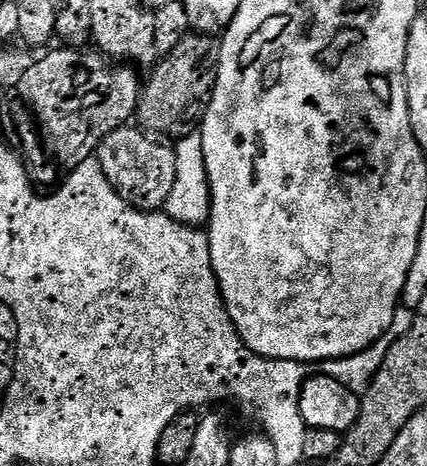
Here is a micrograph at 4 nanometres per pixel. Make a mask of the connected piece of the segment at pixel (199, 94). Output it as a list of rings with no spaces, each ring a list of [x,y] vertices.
[[[188,35],[165,59],[153,66],[154,74],[142,86],[136,121],[141,128],[166,139],[179,139],[201,126],[218,82],[219,42],[210,35]]]

